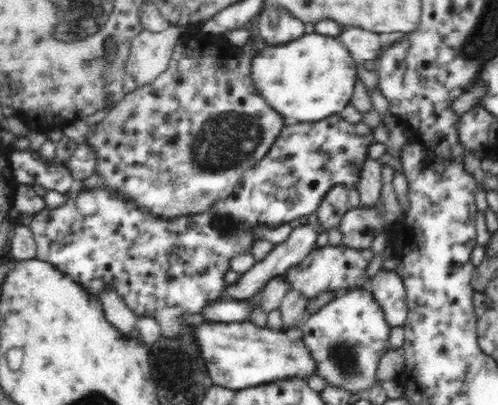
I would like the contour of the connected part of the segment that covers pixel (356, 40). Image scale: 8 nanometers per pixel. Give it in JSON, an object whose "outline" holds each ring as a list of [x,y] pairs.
{"outline":[[[344,28],[340,40],[350,51],[351,57],[357,61],[380,59],[386,50],[380,34],[375,32]]]}

